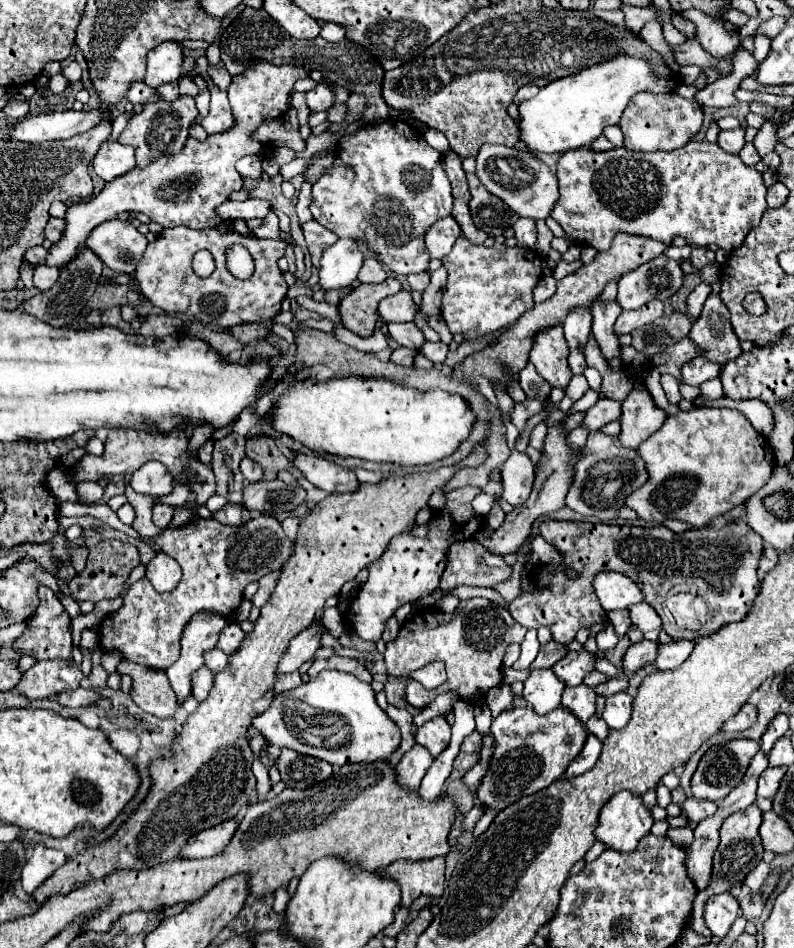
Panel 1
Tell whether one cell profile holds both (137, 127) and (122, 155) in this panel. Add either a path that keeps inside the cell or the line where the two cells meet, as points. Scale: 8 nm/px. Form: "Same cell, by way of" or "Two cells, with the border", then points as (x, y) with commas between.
Two cells, with the border (118, 141), (120, 144), (130, 145), (135, 148), (135, 159), (137, 162), (137, 167)

